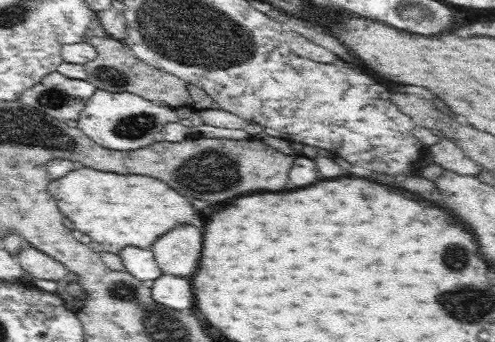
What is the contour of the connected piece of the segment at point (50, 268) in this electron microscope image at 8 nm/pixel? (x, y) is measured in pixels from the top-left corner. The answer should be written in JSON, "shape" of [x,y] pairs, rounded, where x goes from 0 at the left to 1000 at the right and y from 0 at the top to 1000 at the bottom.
{"shape":[[[46,713],[44,728],[32,743],[32,757],[42,784],[53,787],[71,816],[119,822],[127,816],[137,789],[131,775],[99,746]]]}

